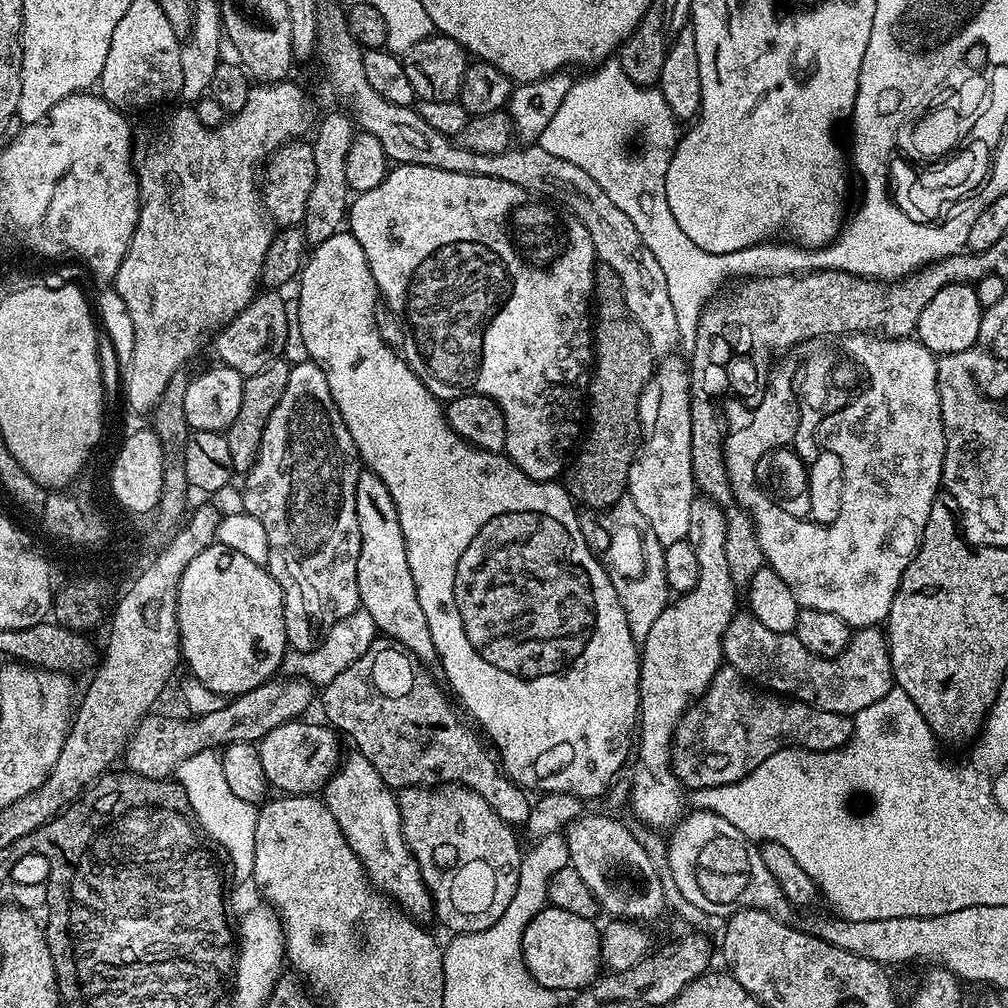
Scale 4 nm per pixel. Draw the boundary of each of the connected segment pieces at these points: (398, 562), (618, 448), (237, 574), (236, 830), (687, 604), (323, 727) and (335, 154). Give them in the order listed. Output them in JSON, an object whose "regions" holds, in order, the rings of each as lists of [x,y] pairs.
{"regions":[[[[361,471],[356,487],[356,513],[360,531],[356,565],[361,609],[374,618],[377,633],[399,642],[405,650],[418,657],[421,664],[435,665],[434,642],[430,638],[430,626],[426,626],[426,614],[422,614],[422,605],[418,603],[418,590],[414,590],[414,574],[410,574],[398,510],[394,498],[390,498],[390,490],[386,490],[386,482],[382,482],[378,474]]],[[[602,263],[596,265],[596,281],[592,287],[592,298],[594,301],[594,367],[590,372],[590,383],[586,389],[586,416],[592,425],[587,425],[586,435],[582,440],[582,447],[579,449],[580,457],[573,459],[571,463],[565,467],[562,473],[562,483],[564,489],[572,496],[573,501],[577,505],[585,504],[588,508],[608,508],[611,504],[619,505],[620,499],[625,499],[628,490],[628,475],[630,474],[630,466],[636,460],[636,449],[640,446],[640,419],[638,418],[638,404],[642,398],[642,390],[646,386],[646,382],[651,378],[654,371],[654,357],[650,350],[650,342],[646,338],[646,334],[642,330],[642,326],[638,326],[638,322],[634,322],[634,314],[630,314],[630,310],[626,306],[626,294],[622,294],[622,282],[618,279],[618,274],[614,274],[614,270],[610,270],[610,266]]],[[[213,542],[198,558],[190,561],[190,566],[182,574],[182,582],[178,582],[178,630],[180,631],[180,655],[183,663],[188,664],[191,679],[202,682],[210,690],[214,690],[221,698],[235,698],[262,686],[267,680],[273,679],[281,671],[286,653],[290,645],[286,634],[286,618],[284,617],[284,595],[282,586],[278,586],[276,579],[268,572],[264,564],[250,562],[250,558],[245,558],[243,554],[238,554],[238,550],[230,550],[230,546],[222,546]]],[[[212,750],[196,752],[176,767],[174,779],[182,786],[190,802],[199,831],[224,849],[234,865],[250,868],[253,864],[254,826],[258,826],[258,808],[238,798],[230,790],[223,773],[221,757]]],[[[697,494],[690,502],[690,530],[688,541],[698,554],[698,586],[694,590],[677,595],[658,614],[650,634],[639,645],[640,650],[640,714],[638,717],[638,745],[634,752],[636,769],[632,772],[632,808],[641,825],[651,829],[675,829],[686,815],[686,789],[672,772],[672,745],[676,727],[684,717],[684,711],[691,708],[710,686],[714,674],[724,660],[724,635],[733,616],[738,611],[736,597],[738,591],[730,576],[729,563],[726,562],[727,518],[725,509],[710,497]]],[[[307,719],[287,720],[282,726],[274,726],[258,742],[262,771],[269,785],[277,793],[290,796],[310,796],[319,793],[335,774],[342,759],[340,740],[335,728],[327,723],[307,724]]],[[[347,111],[328,112],[320,120],[316,128],[316,137],[311,137],[310,143],[314,150],[314,186],[310,189],[310,200],[306,202],[306,214],[302,221],[305,241],[315,246],[326,242],[335,232],[341,231],[350,207],[350,189],[346,182],[346,154],[352,149],[354,121]]]]}

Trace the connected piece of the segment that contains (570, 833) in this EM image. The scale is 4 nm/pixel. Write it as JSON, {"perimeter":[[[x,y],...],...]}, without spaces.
{"perimeter":[[[583,814],[567,826],[566,839],[571,868],[578,870],[578,878],[586,882],[609,917],[645,922],[651,916],[665,914],[662,882],[629,825],[612,816]]]}

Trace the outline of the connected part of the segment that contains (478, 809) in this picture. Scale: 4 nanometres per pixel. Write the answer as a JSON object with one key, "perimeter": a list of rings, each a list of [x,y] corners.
{"perimeter":[[[463,784],[401,788],[396,804],[400,807],[406,846],[418,862],[424,884],[432,894],[435,919],[440,919],[452,934],[481,932],[494,926],[494,922],[506,914],[506,906],[510,906],[510,898],[514,898],[518,886],[522,848],[516,845],[513,825],[498,818],[486,798]]]}

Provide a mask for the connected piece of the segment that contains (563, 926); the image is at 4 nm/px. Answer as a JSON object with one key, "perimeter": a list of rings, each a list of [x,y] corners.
{"perimeter":[[[551,906],[530,918],[522,934],[522,958],[532,977],[557,994],[572,994],[594,983],[602,972],[600,932],[596,926],[593,921],[578,918],[578,914]]]}

